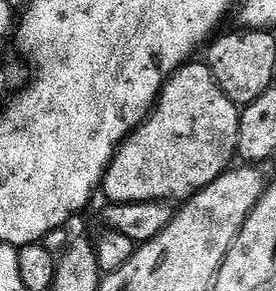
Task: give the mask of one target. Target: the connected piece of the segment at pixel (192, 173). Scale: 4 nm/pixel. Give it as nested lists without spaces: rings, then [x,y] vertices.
[[[192,61],[181,67],[165,83],[151,115],[120,144],[102,184],[102,191],[112,198],[113,204],[141,203],[155,199],[184,201],[195,195],[197,191],[210,186],[219,175],[223,175],[233,166],[232,158],[235,160],[238,155],[236,146],[240,128],[240,111],[237,104],[232,103],[226,97],[226,93],[222,93],[207,62],[196,62]]]

